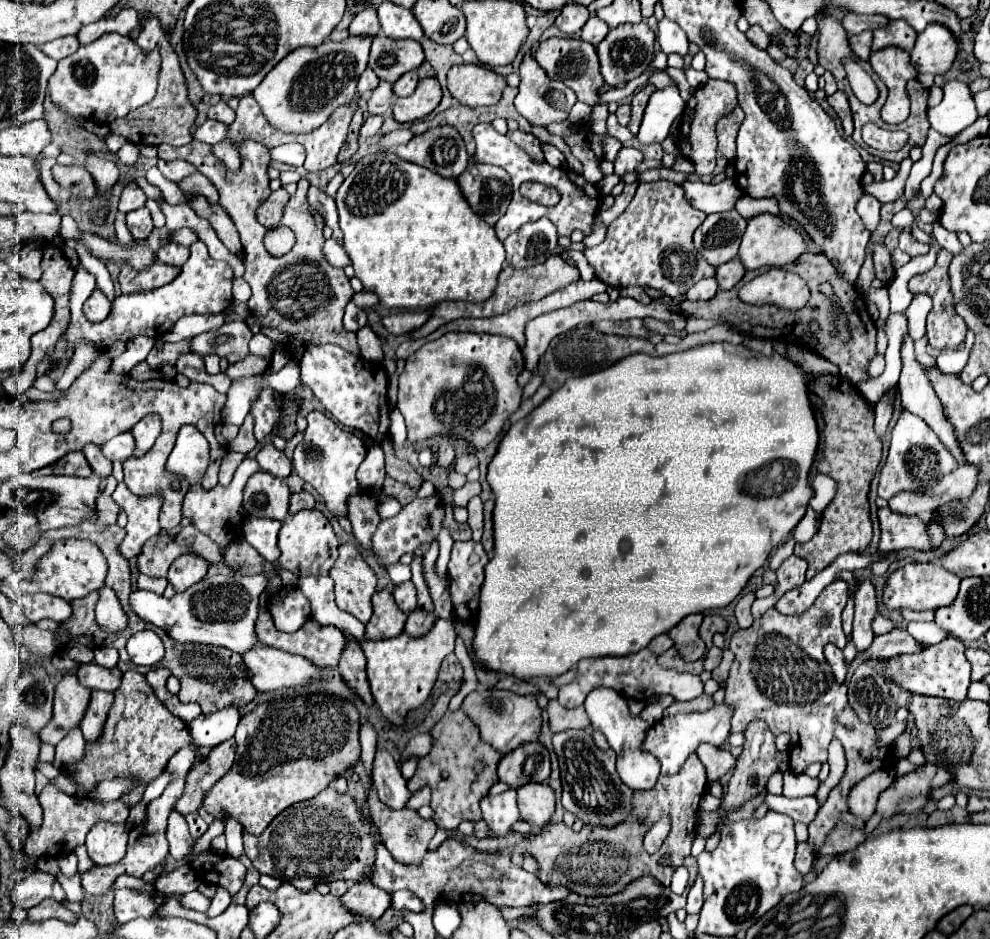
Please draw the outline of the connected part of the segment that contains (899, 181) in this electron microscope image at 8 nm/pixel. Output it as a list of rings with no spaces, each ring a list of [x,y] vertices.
[[[904,158],[900,162],[900,172],[896,174],[894,180],[890,182],[874,182],[874,184],[864,184],[864,192],[866,194],[872,194],[874,198],[878,198],[882,204],[886,202],[896,202],[902,194],[904,194],[904,184],[908,180],[908,174],[910,174],[910,168],[912,168],[912,160],[910,158]]]

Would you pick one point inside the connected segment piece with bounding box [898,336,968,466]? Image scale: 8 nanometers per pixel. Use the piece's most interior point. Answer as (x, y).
(918, 396)

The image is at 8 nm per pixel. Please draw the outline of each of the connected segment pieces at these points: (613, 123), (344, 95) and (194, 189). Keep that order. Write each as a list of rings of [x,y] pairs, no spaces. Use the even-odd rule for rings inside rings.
[[[614,114],[608,116],[608,132],[610,132],[614,138],[618,138],[620,142],[626,142],[626,140],[632,140],[632,138],[634,138],[634,134],[632,134],[626,126],[618,124],[618,120],[616,120]]]
[[[350,36],[346,42],[326,40],[316,48],[298,48],[290,52],[268,72],[254,92],[266,120],[282,132],[302,134],[324,124],[338,106],[348,106],[356,96],[356,82],[366,70],[372,40],[374,38],[368,36]]]
[[[199,171],[187,176],[177,184],[183,192],[203,195],[212,204],[219,201],[219,193],[216,187]]]

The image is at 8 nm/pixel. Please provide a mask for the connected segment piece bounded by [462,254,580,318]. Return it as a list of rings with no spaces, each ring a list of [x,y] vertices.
[[[554,254],[550,256],[544,264],[538,264],[536,268],[512,268],[510,264],[504,264],[500,278],[498,278],[498,286],[496,292],[490,300],[486,300],[484,304],[474,304],[474,306],[462,306],[462,314],[464,316],[474,316],[474,318],[490,318],[490,316],[498,316],[504,312],[510,312],[516,304],[528,304],[528,302],[538,302],[540,298],[548,296],[550,292],[556,292],[560,288],[564,288],[566,284],[572,284],[580,280],[580,272],[574,264],[566,262],[562,256]]]

